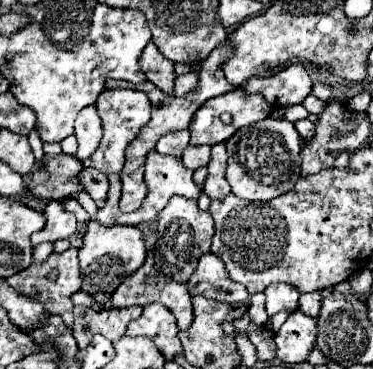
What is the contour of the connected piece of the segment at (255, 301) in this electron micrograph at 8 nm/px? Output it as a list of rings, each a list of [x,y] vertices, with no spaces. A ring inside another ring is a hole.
[[[258,292],[252,296],[252,304],[249,308],[249,316],[255,324],[267,324],[269,316],[266,312],[266,306],[264,306],[264,294]]]

